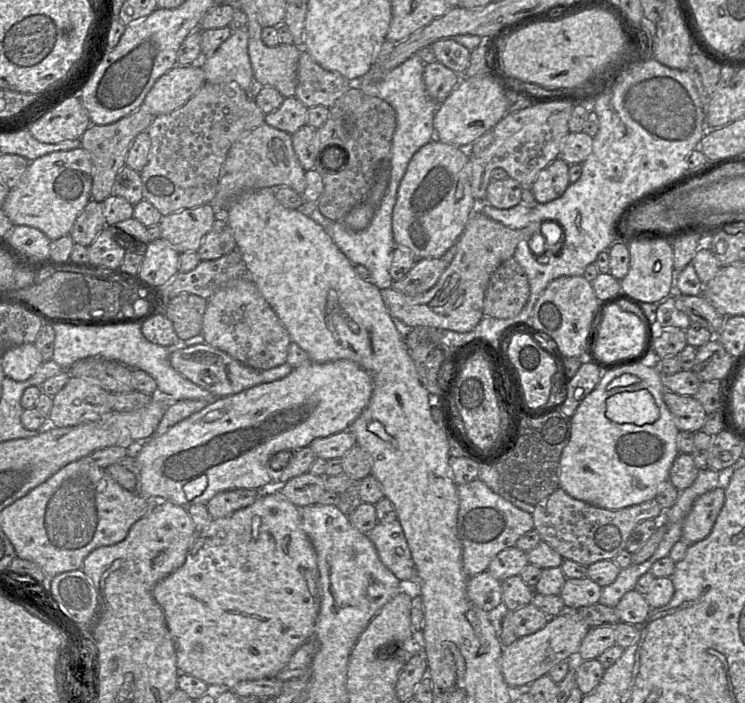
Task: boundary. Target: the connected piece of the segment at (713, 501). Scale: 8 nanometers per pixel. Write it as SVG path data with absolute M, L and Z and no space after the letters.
M723 485L699 496L684 518L681 539L688 544L693 544L708 536L724 501L725 489Z

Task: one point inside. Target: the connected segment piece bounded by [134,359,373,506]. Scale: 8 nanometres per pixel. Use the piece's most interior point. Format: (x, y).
(230, 444)

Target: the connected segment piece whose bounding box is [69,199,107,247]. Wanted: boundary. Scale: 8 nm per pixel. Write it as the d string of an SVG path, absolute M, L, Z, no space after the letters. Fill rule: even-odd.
M90 199L76 218L69 235L74 243L89 247L105 227L103 204Z

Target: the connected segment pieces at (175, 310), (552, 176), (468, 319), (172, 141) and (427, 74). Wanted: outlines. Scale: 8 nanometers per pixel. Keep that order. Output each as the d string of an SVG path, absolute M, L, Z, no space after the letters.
M180 294L172 299L169 299L167 302L165 302L164 306L161 306L159 308L163 308L162 310L164 314L173 323L177 336L181 341L184 341L202 334L203 317L207 308L207 300L208 299L202 298L195 294Z
M559 157L540 170L531 184L538 203L547 203L559 198L569 186L569 165Z
M476 206L456 242L455 257L430 290L415 296L394 288L381 290L390 316L403 330L425 326L459 333L473 331L484 317L484 297L491 276L504 261L513 257L519 242L520 230L510 229L488 218L477 211Z
M233 81L226 83L205 82L203 86L183 106L168 114L155 116L147 129L150 137L149 160L143 170L140 172L143 199L150 202L161 213L162 216L167 216L183 209L195 208L207 203L212 203L221 176L222 166L225 162L229 149L243 133L263 124L265 115L266 114L263 113L263 111L255 103L255 100L251 94L244 91L238 85L238 83Z
M442 63L425 64L423 81L428 95L436 103L442 103L460 83L460 77Z

